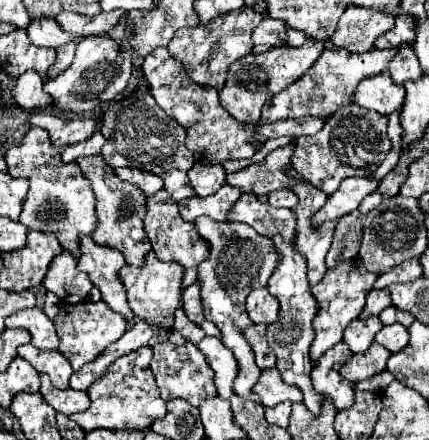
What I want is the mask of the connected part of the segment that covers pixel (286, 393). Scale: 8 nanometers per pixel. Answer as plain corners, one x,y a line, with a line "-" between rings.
276,368
264,370
260,380
254,384
254,392
260,396
262,406
276,406
284,400
290,402
302,402
302,392
296,386
286,384

